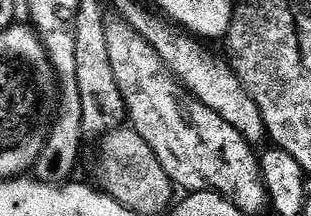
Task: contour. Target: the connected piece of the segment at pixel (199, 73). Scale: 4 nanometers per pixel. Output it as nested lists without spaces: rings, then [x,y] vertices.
[[[156,17],[156,25],[162,29],[161,37],[147,37],[146,40],[157,51],[165,68],[181,84],[183,90],[190,96],[196,97],[202,107],[210,108],[216,112],[220,119],[234,127],[244,136],[246,143],[257,146],[262,139],[265,140],[266,127],[263,124],[263,115],[260,113],[255,101],[247,93],[232,67],[208,55],[197,45],[195,38],[188,33],[172,29],[171,24],[163,18]]]

